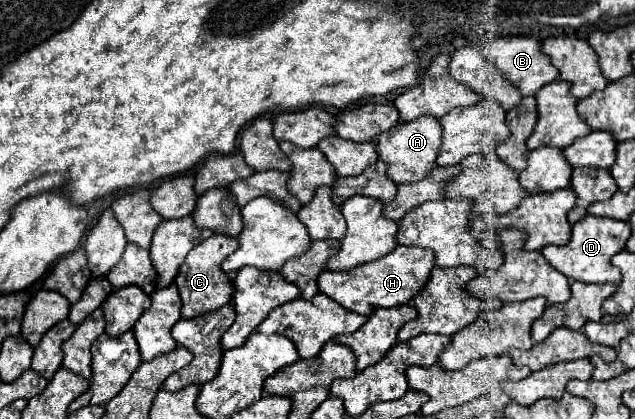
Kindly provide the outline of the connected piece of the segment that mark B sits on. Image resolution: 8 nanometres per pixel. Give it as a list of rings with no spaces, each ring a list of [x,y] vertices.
[[[513,36],[513,38],[497,38],[487,44],[487,56],[497,64],[497,68],[519,86],[525,96],[537,94],[545,84],[551,84],[559,78],[559,70],[551,64],[547,54],[543,56],[541,42],[535,36]]]

